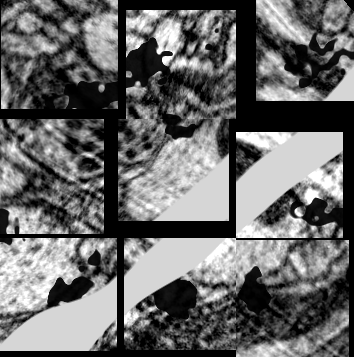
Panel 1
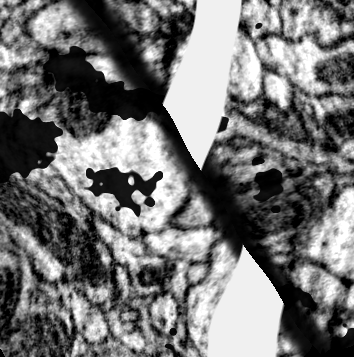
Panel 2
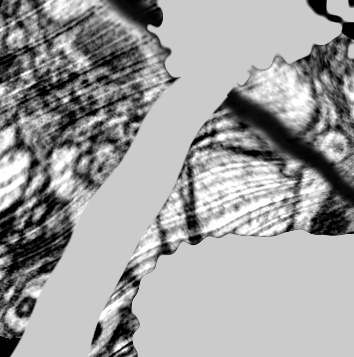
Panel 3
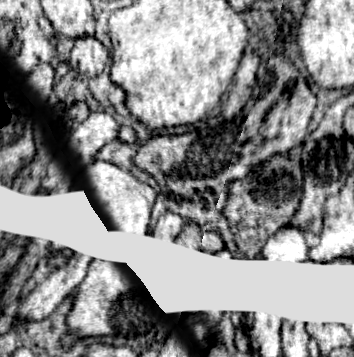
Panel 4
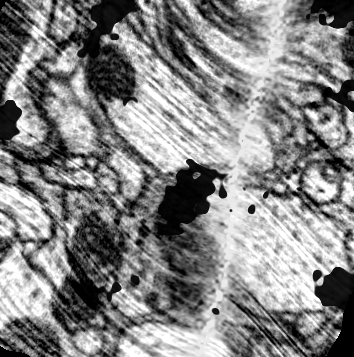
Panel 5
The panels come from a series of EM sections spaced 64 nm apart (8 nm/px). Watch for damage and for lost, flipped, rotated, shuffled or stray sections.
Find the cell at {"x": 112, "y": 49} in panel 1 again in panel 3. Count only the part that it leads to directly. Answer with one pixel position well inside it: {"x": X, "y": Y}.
{"x": 1, "y": 141}

